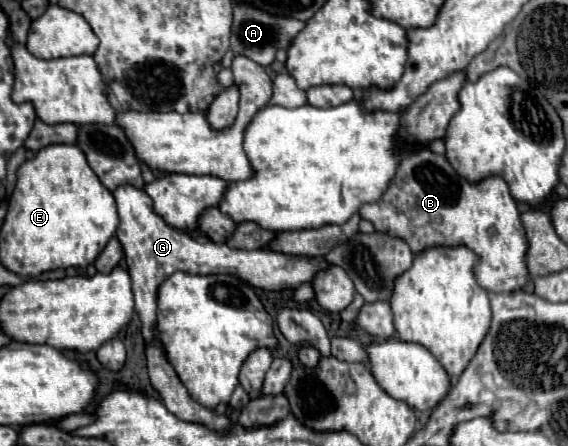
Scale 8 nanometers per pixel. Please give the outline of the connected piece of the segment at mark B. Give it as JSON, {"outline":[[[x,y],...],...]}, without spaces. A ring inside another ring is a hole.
{"outline":[[[425,148],[419,154],[407,156],[399,164],[397,176],[389,184],[381,200],[361,206],[359,214],[363,220],[373,222],[375,230],[405,240],[413,254],[419,254],[435,246],[451,246],[451,248],[467,246],[481,258],[479,264],[475,266],[475,276],[477,276],[477,282],[487,292],[517,292],[517,290],[523,290],[525,284],[529,282],[529,270],[525,262],[525,254],[529,248],[527,234],[517,210],[517,202],[513,200],[507,182],[499,176],[491,176],[477,184],[471,184],[451,168],[445,156],[433,154],[429,148]]]}

